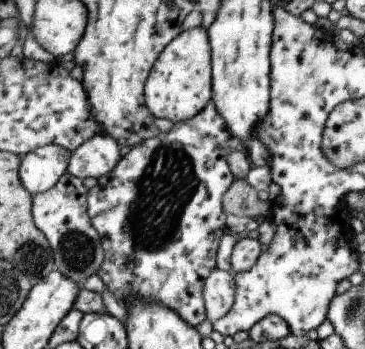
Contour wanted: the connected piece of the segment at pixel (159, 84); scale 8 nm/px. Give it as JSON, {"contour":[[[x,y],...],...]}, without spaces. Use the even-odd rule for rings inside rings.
{"contour":[[[203,27],[180,32],[156,56],[143,86],[143,100],[153,118],[178,123],[198,115],[211,98],[210,46]]]}

